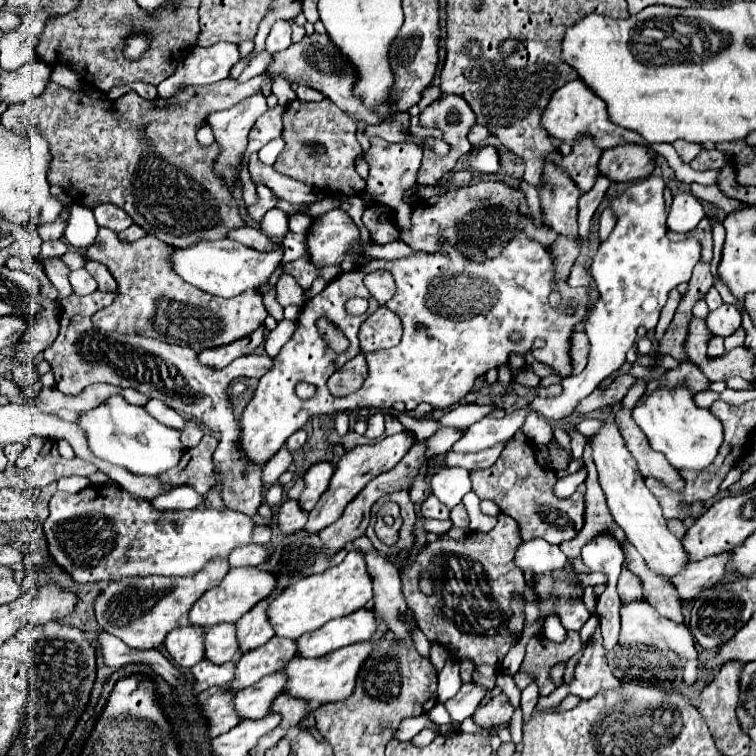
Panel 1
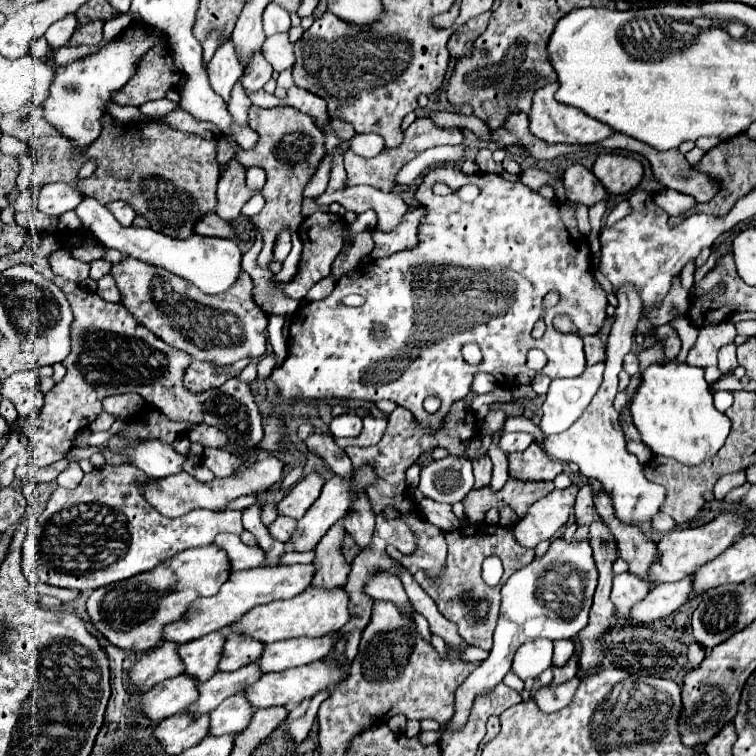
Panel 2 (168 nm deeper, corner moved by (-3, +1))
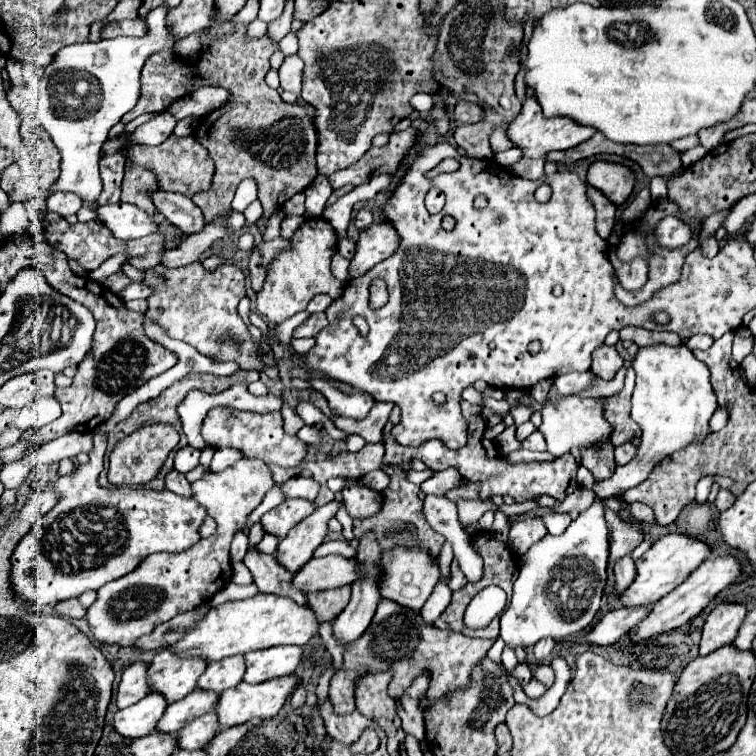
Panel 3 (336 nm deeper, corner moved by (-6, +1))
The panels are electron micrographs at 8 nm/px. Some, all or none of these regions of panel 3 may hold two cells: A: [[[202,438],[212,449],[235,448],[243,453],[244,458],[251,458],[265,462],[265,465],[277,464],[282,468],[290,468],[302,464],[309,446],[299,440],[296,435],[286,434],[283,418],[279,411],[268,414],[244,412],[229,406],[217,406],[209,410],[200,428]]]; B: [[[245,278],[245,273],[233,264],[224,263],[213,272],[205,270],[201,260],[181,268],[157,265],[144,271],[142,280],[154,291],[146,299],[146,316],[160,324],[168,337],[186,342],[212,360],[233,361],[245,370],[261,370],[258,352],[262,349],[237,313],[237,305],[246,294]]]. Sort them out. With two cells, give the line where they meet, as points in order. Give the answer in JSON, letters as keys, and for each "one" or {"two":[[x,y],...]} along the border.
{"A":"one","B":"one"}

